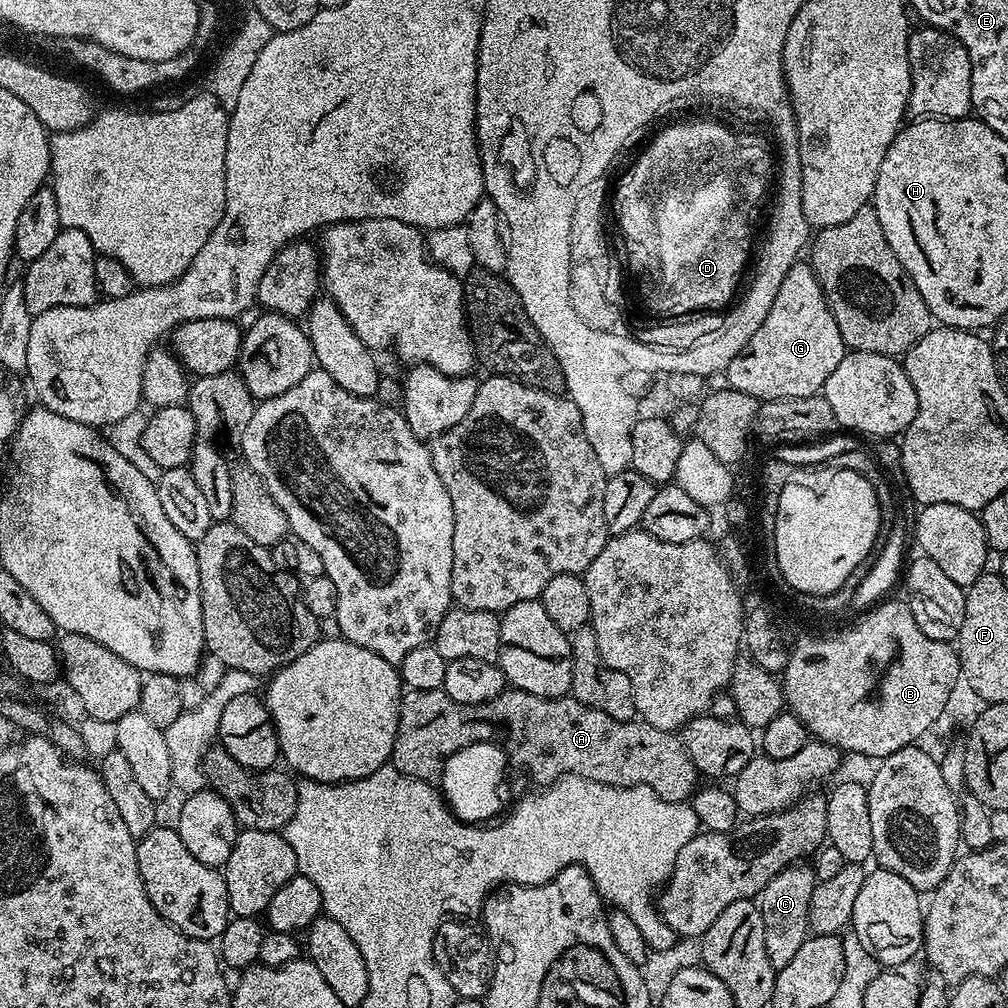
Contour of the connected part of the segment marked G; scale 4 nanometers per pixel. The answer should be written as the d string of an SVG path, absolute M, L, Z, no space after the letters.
M797 262L782 281L782 286L774 298L774 306L770 306L770 314L766 314L762 326L758 326L758 331L750 338L750 342L746 342L738 358L730 362L726 370L728 387L742 394L750 394L758 402L815 396L823 389L826 378L834 374L838 362L842 362L845 354L842 334L838 334L838 322L834 322L834 314L826 302L811 263Z

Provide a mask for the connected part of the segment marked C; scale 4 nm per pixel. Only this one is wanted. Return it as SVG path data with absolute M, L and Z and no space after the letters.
M811 863L792 864L779 872L761 890L758 903L762 914L762 930L766 933L766 954L776 969L788 965L794 954L806 942L810 935L810 898L814 894L818 881Z

